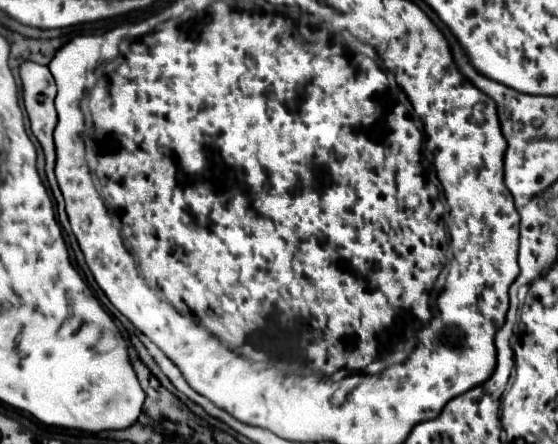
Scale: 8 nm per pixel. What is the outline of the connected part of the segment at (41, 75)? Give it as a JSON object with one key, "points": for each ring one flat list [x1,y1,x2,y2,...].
{"points":[[24,62,20,66,20,76,24,84,24,106,30,116,32,132,44,148,46,158,56,158,52,132,56,128,56,82,48,66,36,62]]}

